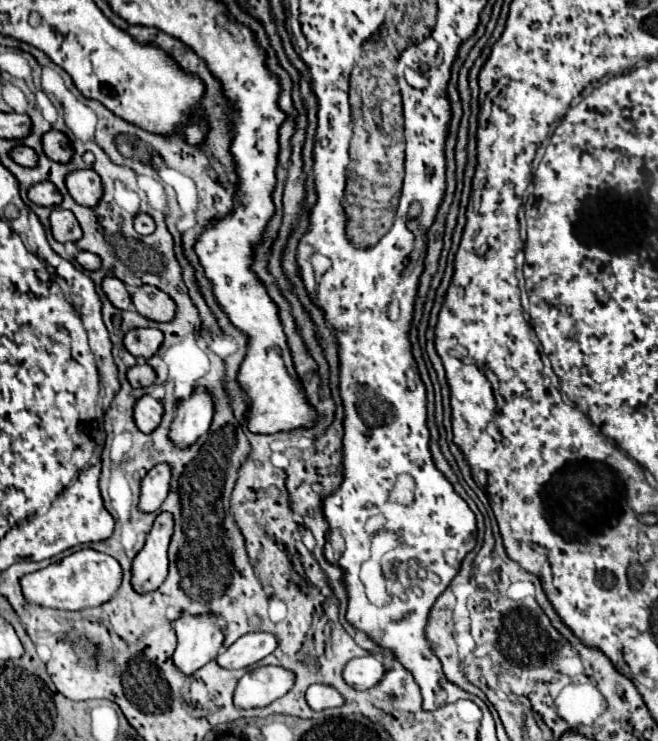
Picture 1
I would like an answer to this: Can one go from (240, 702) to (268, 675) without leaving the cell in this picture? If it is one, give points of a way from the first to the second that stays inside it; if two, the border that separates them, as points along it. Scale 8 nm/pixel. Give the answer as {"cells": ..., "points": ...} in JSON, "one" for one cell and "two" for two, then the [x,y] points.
{"cells":"one","points":[[257,687]]}

